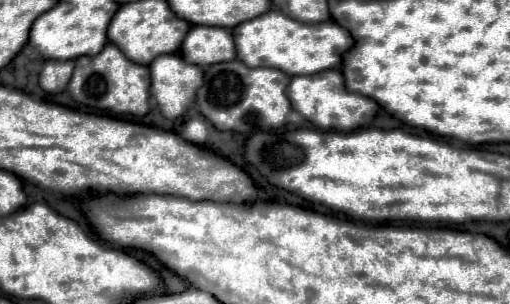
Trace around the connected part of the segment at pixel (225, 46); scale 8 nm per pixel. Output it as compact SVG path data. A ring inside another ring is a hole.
M195 25L189 29L183 45L181 57L199 67L211 63L223 63L235 59L235 43L231 43L231 31L223 27L203 27Z

